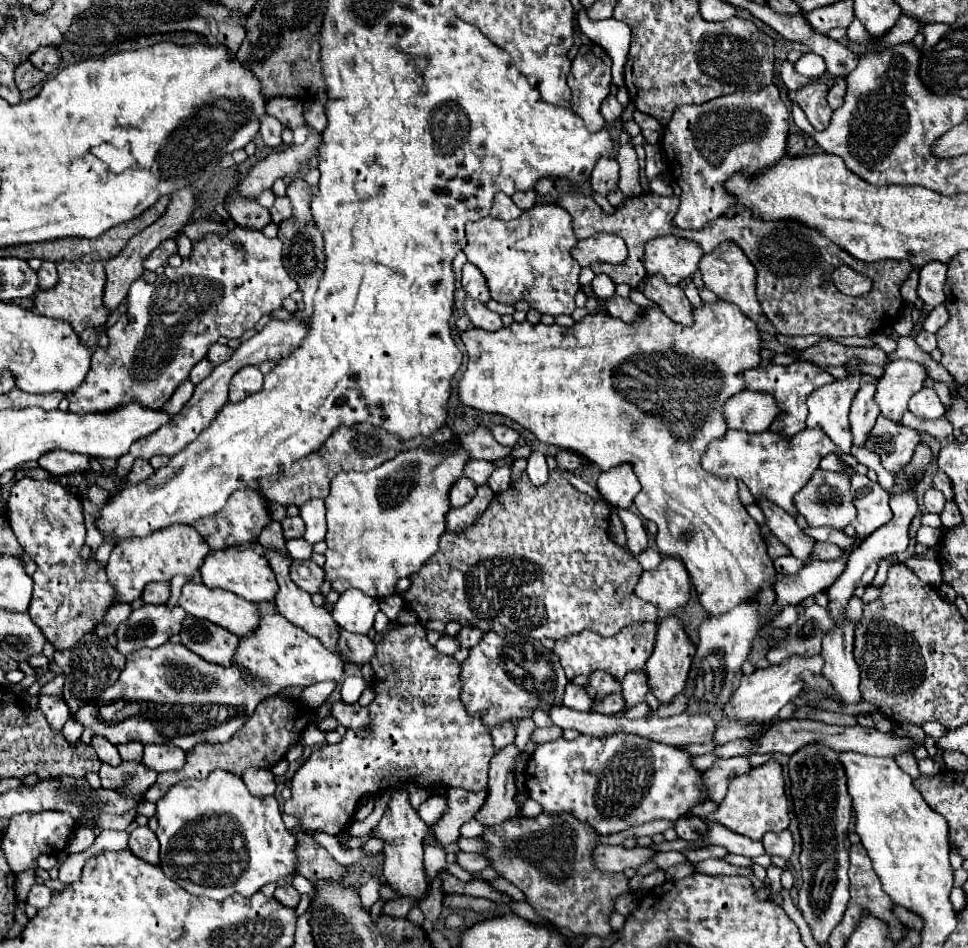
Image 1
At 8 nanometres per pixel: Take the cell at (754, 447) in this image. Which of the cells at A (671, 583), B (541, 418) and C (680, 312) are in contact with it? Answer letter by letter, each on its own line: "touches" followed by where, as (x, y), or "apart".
A: apart
B: touches (711, 471)
C: apart

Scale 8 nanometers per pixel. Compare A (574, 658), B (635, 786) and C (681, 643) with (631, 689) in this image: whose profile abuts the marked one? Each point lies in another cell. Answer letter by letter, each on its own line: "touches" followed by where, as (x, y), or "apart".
A: touches (631, 671)
B: apart
C: touches (646, 679)

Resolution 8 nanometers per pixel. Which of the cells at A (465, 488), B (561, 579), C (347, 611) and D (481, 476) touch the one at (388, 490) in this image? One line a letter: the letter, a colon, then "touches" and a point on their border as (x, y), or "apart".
A: touches (449, 491)
B: touches (430, 556)
C: touches (361, 592)
D: touches (463, 467)

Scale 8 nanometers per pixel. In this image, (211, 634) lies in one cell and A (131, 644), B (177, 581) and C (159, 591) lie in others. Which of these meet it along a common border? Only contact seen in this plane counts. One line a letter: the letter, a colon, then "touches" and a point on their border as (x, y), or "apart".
A: touches (182, 622)
B: apart
C: apart

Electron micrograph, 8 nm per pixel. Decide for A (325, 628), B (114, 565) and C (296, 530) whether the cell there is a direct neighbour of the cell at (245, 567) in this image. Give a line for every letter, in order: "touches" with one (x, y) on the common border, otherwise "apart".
A: touches (274, 574)
B: touches (203, 560)
C: apart

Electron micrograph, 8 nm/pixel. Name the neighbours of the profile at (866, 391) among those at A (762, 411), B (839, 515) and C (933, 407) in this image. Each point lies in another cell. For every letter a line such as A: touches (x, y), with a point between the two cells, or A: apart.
A: apart
B: apart
C: apart

